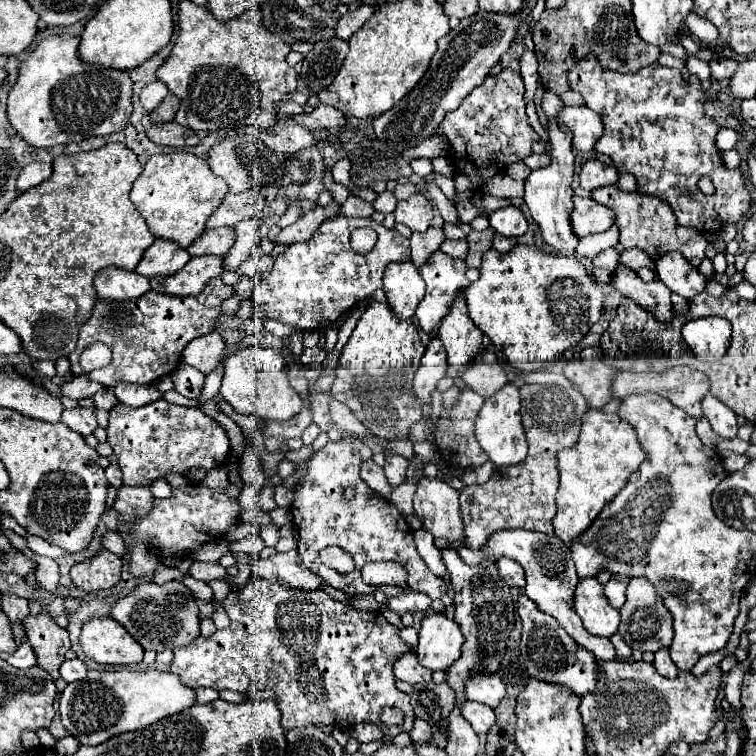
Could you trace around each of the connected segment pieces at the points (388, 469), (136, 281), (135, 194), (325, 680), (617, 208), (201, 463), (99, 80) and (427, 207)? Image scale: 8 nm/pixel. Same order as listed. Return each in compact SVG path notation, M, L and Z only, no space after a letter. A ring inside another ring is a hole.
M385 453L385 473L387 473L387 479L393 487L401 485L403 479L405 479L405 473L407 473L407 465L409 461L401 455L395 455L395 453Z
M107 267L97 273L95 291L99 301L135 301L151 291L151 285L149 279L137 275L135 271Z
M167 153L153 155L147 163L139 179L133 183L131 201L147 221L151 233L155 237L177 243L179 247L189 247L195 237L199 237L205 229L205 221L209 215L221 205L223 195L227 193L227 183L217 177L205 159L193 153Z
M267 579L249 581L243 589L231 591L223 605L231 619L227 629L215 631L207 639L199 637L191 645L173 649L171 671L179 675L187 687L211 687L217 691L233 689L239 693L269 689L277 695L281 725L285 731L315 723L339 729L349 729L357 723L373 723L389 737L411 731L415 721L411 697L395 687L393 675L393 663L401 655L409 653L411 645L399 637L399 627L391 625L381 613L357 611L335 601L325 591L303 591L287 585L281 587L279 583L269 583ZM385 705L399 707L405 713L401 725L385 727L379 721L379 713Z
M617 185L599 187L597 191L591 193L591 197L597 203L603 203L605 207L615 211L615 217L617 217L615 223L621 229L621 245L625 249L639 247L651 259L659 259L661 255L669 251L679 251L693 267L699 267L699 263L703 261L705 247L707 247L707 239L703 237L703 233L697 229L689 229L689 227L677 227L673 219L673 211L661 199L641 195L641 193L625 193L625 191L619 191Z
M159 399L155 403L143 405L143 407L127 407L123 403L117 403L111 409L109 415L109 427L107 427L109 443L119 459L119 467L123 471L123 483L129 487L149 487L157 479L165 479L167 471L171 473L187 473L189 469L199 471L211 471L213 467L223 467L229 455L229 439L225 429L209 415L205 415L199 407L181 407L175 403L169 403L165 399Z
M49 35L21 63L17 83L9 93L7 117L33 147L53 147L93 135L111 135L123 131L129 123L133 113L133 81L129 73L81 61L79 41L81 37L73 35Z
M415 193L407 201L399 201L395 209L395 221L407 225L411 231L427 231L433 219L433 205L421 193Z

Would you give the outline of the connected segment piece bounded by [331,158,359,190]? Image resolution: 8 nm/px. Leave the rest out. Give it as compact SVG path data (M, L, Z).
M343 158L335 163L331 169L332 177L335 182L345 185L349 190L359 189L349 177L349 159Z

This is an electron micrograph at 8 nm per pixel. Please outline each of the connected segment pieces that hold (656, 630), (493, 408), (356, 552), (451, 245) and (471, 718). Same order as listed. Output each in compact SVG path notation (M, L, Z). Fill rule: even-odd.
M633 577L627 585L627 601L619 609L621 611L621 625L619 633L629 643L631 649L637 651L659 651L669 647L673 641L673 617L669 609L663 605L663 599L657 595L655 587L645 577Z
M507 383L501 391L497 391L493 397L485 399L479 417L477 417L477 441L483 447L483 451L489 455L489 459L495 463L495 467L509 467L517 465L527 457L527 439L521 423L521 405L519 405L519 389L513 383Z
M343 437L337 443L329 441L323 449L315 452L311 446L302 446L299 450L285 453L285 459L295 466L308 459L307 471L297 481L293 503L291 503L293 525L297 527L299 533L299 541L297 541L299 559L309 571L321 577L327 585L349 595L363 595L377 589L373 585L363 583L361 579L361 569L365 563L397 561L407 567L407 585L411 589L421 589L431 599L439 599L447 593L447 583L441 577L435 577L419 557L417 547L413 543L413 531L407 525L405 517L395 509L393 503L385 501L383 497L377 497L377 493L371 491L369 485L359 477L359 469L363 461L369 461L371 457L373 457L371 447L365 445L365 441L359 437ZM349 487L353 487L355 495L351 501L345 501L343 491ZM331 545L341 547L353 557L355 569L351 573L341 575L339 571L321 563L319 551Z
M445 239L439 247L443 253L455 257L455 259L465 259L467 255L467 241L453 241L453 239Z
M465 701L461 705L461 715L469 721L469 725L473 727L473 731L477 735L483 735L491 729L491 725L495 723L495 713L491 707L485 707L483 703L477 701Z

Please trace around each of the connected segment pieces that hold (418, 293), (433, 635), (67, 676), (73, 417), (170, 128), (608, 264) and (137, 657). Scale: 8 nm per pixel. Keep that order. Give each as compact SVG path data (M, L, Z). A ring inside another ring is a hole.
M411 261L389 263L383 273L383 291L397 319L413 319L415 307L425 295L425 281Z
M441 613L425 615L419 631L417 659L431 671L449 669L461 657L463 643L461 629L453 619L447 619Z
M73 659L73 661L65 661L61 665L61 677L65 679L65 683L73 683L73 681L81 681L87 677L87 667L81 659Z
M75 407L75 409L65 409L61 421L65 425L69 425L73 431L81 433L83 437L91 435L93 429L97 427L97 419L95 419L95 411L93 409L83 409L83 407Z
M175 121L153 125L151 129L147 129L147 135L151 141L159 145L169 145L169 147L191 147L201 141L193 129L183 127Z
M610 247L606 249L606 251L603 251L598 256L596 256L592 262L594 267L615 270L618 265L618 261L619 254L614 249L614 247Z
M111 617L91 619L83 625L79 643L83 653L105 665L141 663L143 647Z

